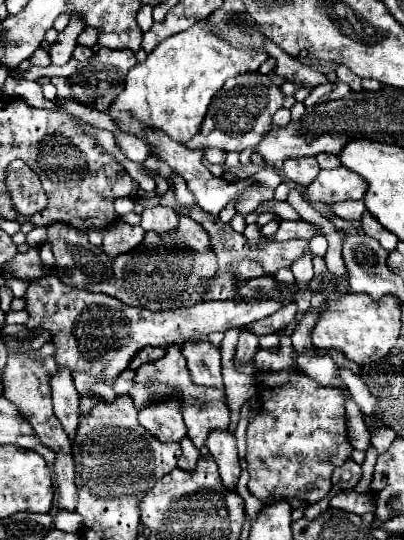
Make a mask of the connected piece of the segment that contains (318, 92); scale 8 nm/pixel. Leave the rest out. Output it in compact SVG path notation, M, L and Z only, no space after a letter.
M328 82L325 85L321 85L312 90L310 95L304 100L304 105L306 107L314 106L316 103L318 104L321 98L327 93L331 92L334 88L334 84Z

